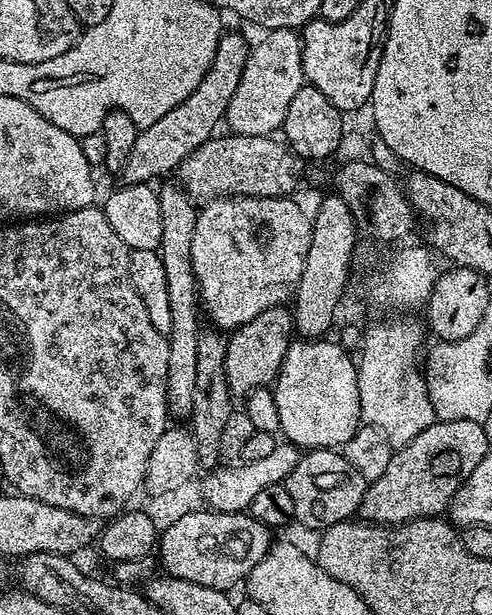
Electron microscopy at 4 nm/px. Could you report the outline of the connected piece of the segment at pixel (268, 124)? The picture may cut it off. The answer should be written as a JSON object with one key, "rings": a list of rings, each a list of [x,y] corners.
{"rings":[[[273,28],[259,45],[247,54],[245,70],[233,102],[229,102],[225,124],[237,136],[270,136],[278,133],[285,122],[289,102],[297,95],[297,90],[305,87],[303,75],[303,42],[294,28]]]}

